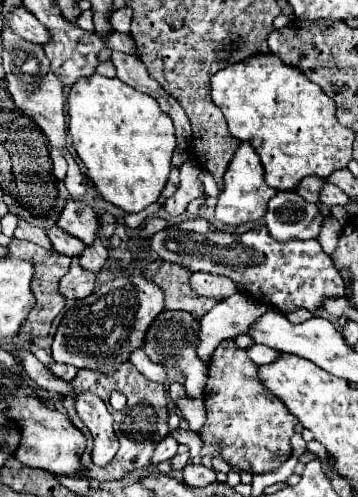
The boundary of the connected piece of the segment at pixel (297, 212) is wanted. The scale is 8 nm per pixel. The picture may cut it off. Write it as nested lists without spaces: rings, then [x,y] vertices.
[[[277,193],[265,213],[265,225],[277,241],[317,239],[323,219],[317,205],[307,203],[297,193]]]

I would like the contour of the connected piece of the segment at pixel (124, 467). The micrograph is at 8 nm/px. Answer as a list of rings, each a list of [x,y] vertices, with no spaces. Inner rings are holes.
[[[123,363],[119,367],[119,371],[111,377],[103,375],[103,373],[97,373],[97,371],[89,371],[89,369],[79,369],[77,375],[71,379],[71,387],[73,391],[67,393],[63,397],[63,407],[67,411],[67,415],[75,413],[75,395],[77,393],[83,393],[83,391],[91,391],[95,395],[99,395],[105,403],[107,403],[107,409],[109,413],[113,415],[113,423],[115,423],[115,433],[119,437],[119,451],[117,455],[113,457],[113,461],[105,467],[97,467],[93,465],[91,457],[89,457],[89,443],[87,443],[87,449],[83,451],[81,455],[81,473],[89,479],[97,479],[97,481],[115,481],[115,479],[123,479],[125,475],[129,475],[131,471],[141,471],[141,469],[147,469],[151,465],[151,455],[155,451],[155,445],[167,437],[171,433],[169,425],[167,425],[167,417],[169,417],[169,409],[167,409],[167,397],[165,397],[165,389],[161,383],[153,383],[149,379],[145,379],[135,367],[133,363]],[[113,391],[121,391],[127,395],[127,407],[123,411],[113,411],[113,407],[109,405],[109,395]]]

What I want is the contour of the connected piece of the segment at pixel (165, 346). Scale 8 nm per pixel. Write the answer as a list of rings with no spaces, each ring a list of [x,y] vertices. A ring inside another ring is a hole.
[[[165,311],[157,321],[153,321],[151,335],[147,337],[143,351],[149,355],[151,361],[161,363],[165,369],[177,369],[187,379],[187,397],[203,399],[203,387],[205,387],[205,369],[193,369],[193,349],[197,345],[197,331],[199,321],[189,317],[185,311]]]

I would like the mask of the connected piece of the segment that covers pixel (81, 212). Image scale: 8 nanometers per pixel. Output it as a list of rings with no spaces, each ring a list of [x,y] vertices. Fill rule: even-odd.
[[[67,201],[63,213],[59,215],[57,225],[71,233],[73,237],[79,237],[85,245],[93,245],[95,233],[99,229],[99,217],[97,213],[85,205],[83,201]]]

